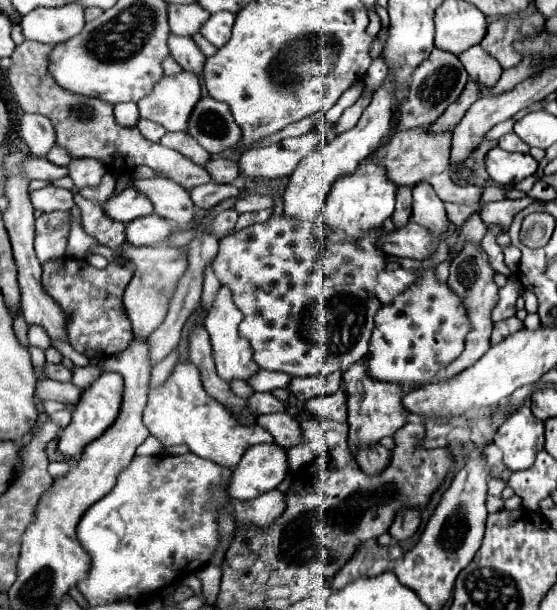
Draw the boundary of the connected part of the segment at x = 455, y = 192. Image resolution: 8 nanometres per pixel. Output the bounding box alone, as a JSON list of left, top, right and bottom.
[426,172,482,204]

